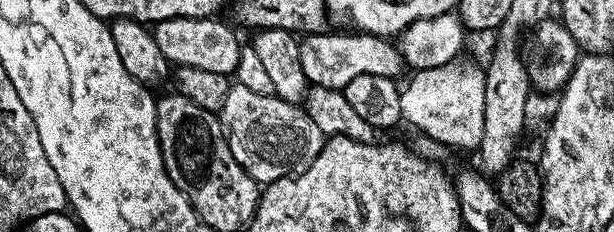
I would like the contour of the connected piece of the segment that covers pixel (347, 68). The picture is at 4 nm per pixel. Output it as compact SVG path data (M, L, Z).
M307 34L299 41L300 65L310 86L323 86L333 90L345 91L356 76L384 76L397 79L404 70L399 47L393 41L376 34Z

